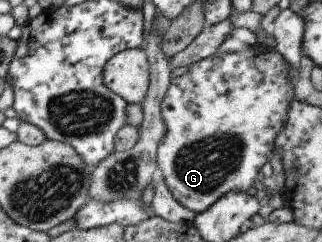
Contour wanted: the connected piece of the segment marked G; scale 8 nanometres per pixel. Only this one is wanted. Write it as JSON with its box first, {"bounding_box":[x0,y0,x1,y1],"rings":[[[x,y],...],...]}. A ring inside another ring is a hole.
{"bounding_box":[157,43,293,213],"rings":[[[257,43],[239,53],[216,51],[199,63],[193,62],[181,77],[170,80],[162,103],[167,133],[159,146],[157,161],[171,195],[181,205],[201,213],[229,191],[252,189],[255,175],[260,174],[261,165],[268,161],[275,137],[287,121],[289,101],[293,97],[287,63],[277,51]]]}

